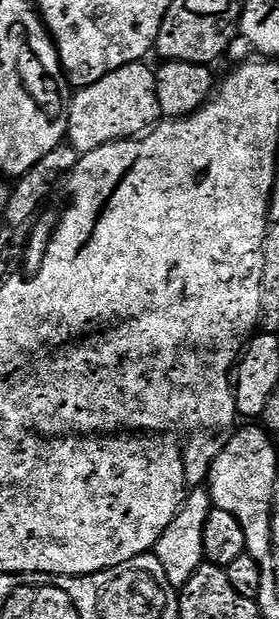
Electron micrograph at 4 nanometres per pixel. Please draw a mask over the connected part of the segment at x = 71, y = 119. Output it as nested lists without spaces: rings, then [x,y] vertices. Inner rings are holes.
[[[134,62],[117,68],[117,72],[109,72],[109,76],[97,84],[74,91],[67,112],[66,141],[80,155],[85,155],[110,142],[122,142],[142,135],[148,128],[154,127],[160,118],[155,70],[143,62]]]

